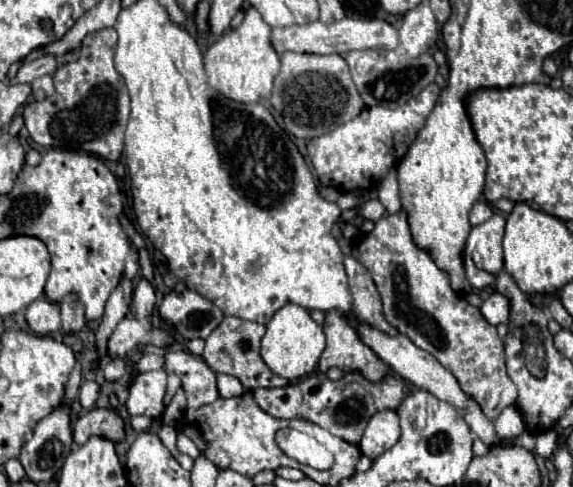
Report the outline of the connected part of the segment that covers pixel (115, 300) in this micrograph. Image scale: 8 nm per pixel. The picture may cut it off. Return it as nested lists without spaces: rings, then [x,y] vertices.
[[[121,278],[119,286],[113,290],[113,294],[107,300],[105,314],[95,330],[95,348],[99,352],[99,360],[107,356],[107,340],[113,332],[113,328],[127,316],[129,304],[131,304],[131,294],[133,294],[133,284],[127,278]]]

